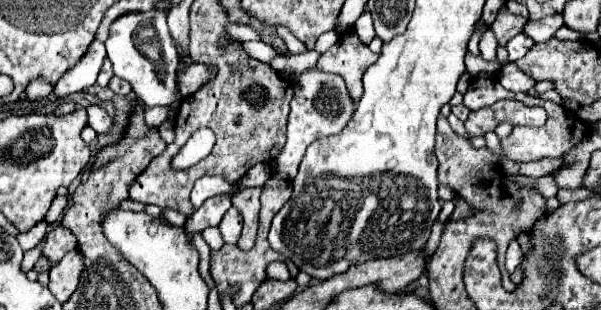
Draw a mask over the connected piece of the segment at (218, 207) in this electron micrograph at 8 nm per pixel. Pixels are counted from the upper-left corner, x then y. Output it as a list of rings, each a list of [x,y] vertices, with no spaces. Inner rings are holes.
[[[219,194],[219,196],[213,196],[209,200],[203,202],[203,206],[191,214],[185,222],[185,232],[187,232],[187,240],[189,244],[193,246],[193,234],[195,232],[201,232],[205,230],[207,226],[217,226],[223,218],[223,214],[231,208],[231,198],[233,194]]]

